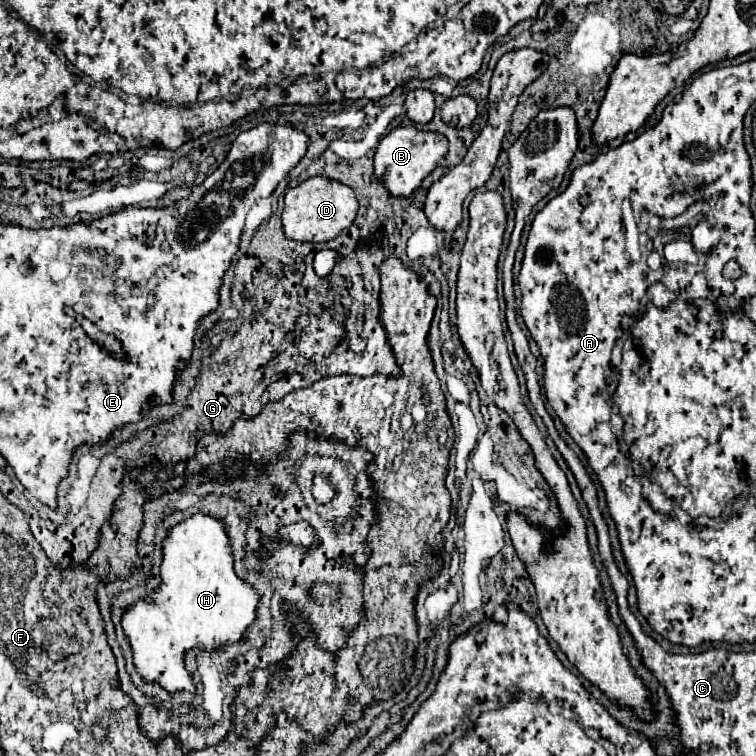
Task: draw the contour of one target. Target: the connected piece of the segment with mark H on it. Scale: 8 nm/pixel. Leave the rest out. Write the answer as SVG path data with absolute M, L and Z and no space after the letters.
M197 512L189 518L185 518L183 522L179 522L177 526L169 528L167 536L163 538L163 562L161 562L161 584L159 588L155 588L147 598L139 598L131 608L123 608L123 616L121 616L121 626L123 626L123 632L125 632L125 638L133 650L133 664L139 672L139 676L143 678L145 684L159 684L163 690L167 690L171 696L175 696L177 692L189 692L189 694L195 694L195 682L193 682L193 676L191 672L185 668L185 656L189 650L205 650L205 652L215 652L223 646L229 646L229 644L237 644L237 642L243 642L247 630L257 622L257 608L259 608L259 602L261 602L261 594L255 586L247 584L245 580L241 580L237 574L235 574L235 568L233 568L233 548L231 548L231 540L229 540L229 534L225 530L225 520L219 520L211 514L203 514L203 512Z

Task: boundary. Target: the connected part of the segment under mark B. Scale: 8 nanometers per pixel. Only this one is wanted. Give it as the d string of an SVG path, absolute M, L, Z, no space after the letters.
M415 126L393 128L381 138L375 150L375 176L385 184L393 196L411 196L421 182L435 170L447 154L447 138L439 132L423 132Z

